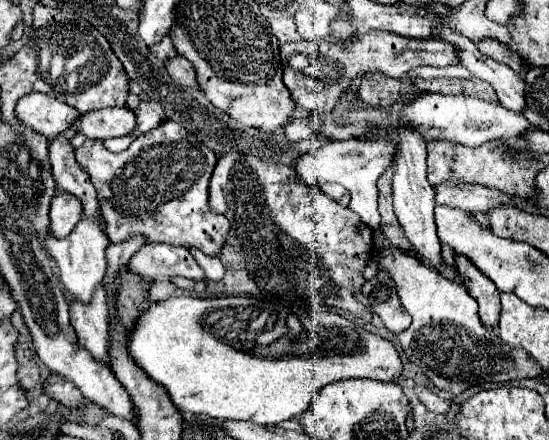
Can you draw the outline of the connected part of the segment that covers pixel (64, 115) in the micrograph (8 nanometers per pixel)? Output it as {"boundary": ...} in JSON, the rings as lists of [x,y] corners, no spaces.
{"boundary":[[[30,93],[16,103],[16,117],[24,125],[44,133],[48,139],[54,139],[62,131],[70,129],[72,121],[76,121],[80,113],[70,105],[56,101],[54,97],[44,93]]]}

